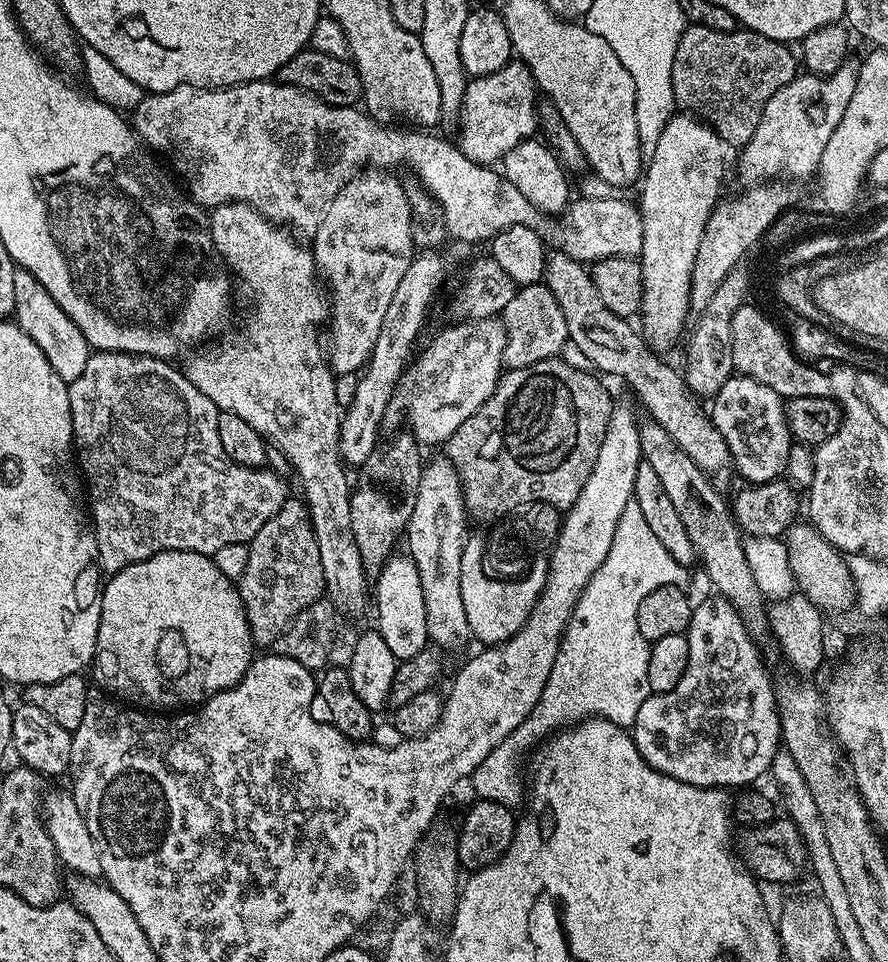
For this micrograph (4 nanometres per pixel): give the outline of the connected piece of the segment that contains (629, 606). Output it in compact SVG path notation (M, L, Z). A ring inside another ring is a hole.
M636 503L628 504L626 510L622 510L622 518L618 518L618 530L614 530L614 542L610 546L610 554L606 554L606 562L598 566L594 578L590 578L574 606L574 614L560 640L560 652L554 658L554 670L550 670L550 678L544 687L544 697L536 703L531 717L524 721L524 727L516 728L501 744L494 746L492 753L473 770L470 785L479 799L498 802L513 810L519 809L520 780L516 777L516 766L524 752L524 734L527 732L540 736L547 728L560 730L589 718L609 720L619 728L631 729L642 702L646 702L646 698L652 694L649 690L651 641L642 636L642 630L638 630L638 606L647 594L664 585L687 589L688 571L687 565L675 561L662 542L651 533Z

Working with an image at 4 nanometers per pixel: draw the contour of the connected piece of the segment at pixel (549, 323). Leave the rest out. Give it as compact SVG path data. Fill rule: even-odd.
M544 282L538 284L525 284L517 287L514 298L510 298L506 310L502 314L502 323L505 332L508 333L506 346L504 347L504 368L525 368L534 362L551 360L559 357L563 353L564 345L569 343L565 315L558 306L558 301L554 298Z

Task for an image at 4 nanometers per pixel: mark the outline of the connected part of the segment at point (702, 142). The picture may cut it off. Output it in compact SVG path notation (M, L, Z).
M673 114L670 118L670 122L666 122L666 128L662 130L662 138L658 138L658 146L654 146L654 154L647 161L646 167L642 172L642 184L645 184L648 188L641 190L640 200L638 199L640 217L642 218L643 236L643 249L638 257L640 269L642 270L642 302L640 303L640 311L638 313L638 324L642 329L642 335L647 341L648 347L660 354L666 353L664 351L666 351L667 348L672 348L679 342L680 335L684 332L684 323L687 322L688 316L690 320L688 303L690 302L690 286L692 285L694 258L698 258L698 242L706 230L710 214L715 210L718 201L721 199L720 183L724 180L724 151L726 151L724 140L713 130L711 124L692 114Z

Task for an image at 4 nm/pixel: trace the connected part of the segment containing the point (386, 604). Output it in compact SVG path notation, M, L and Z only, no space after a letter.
M393 558L385 564L380 575L375 577L376 598L374 594L374 608L376 604L376 616L380 619L378 630L382 638L386 638L386 646L396 655L397 661L412 660L414 654L418 654L423 648L429 647L428 627L426 626L426 598L422 594L422 582L418 578L416 563L411 558Z

